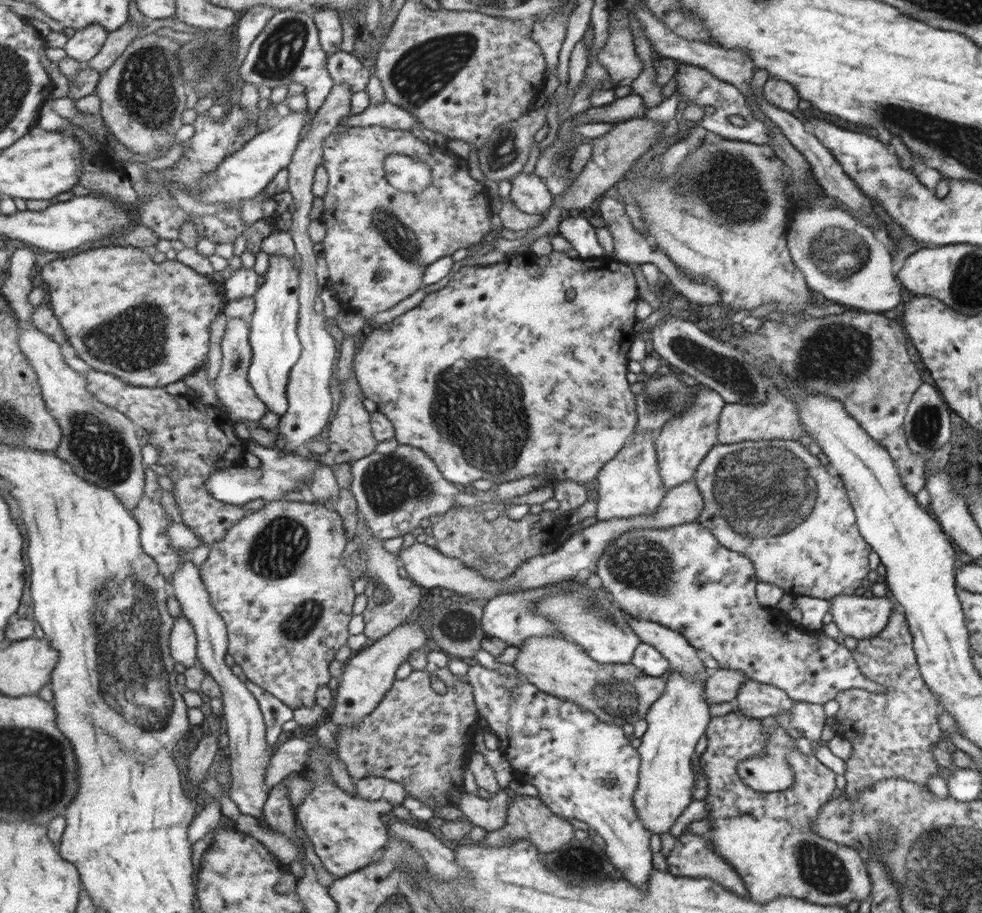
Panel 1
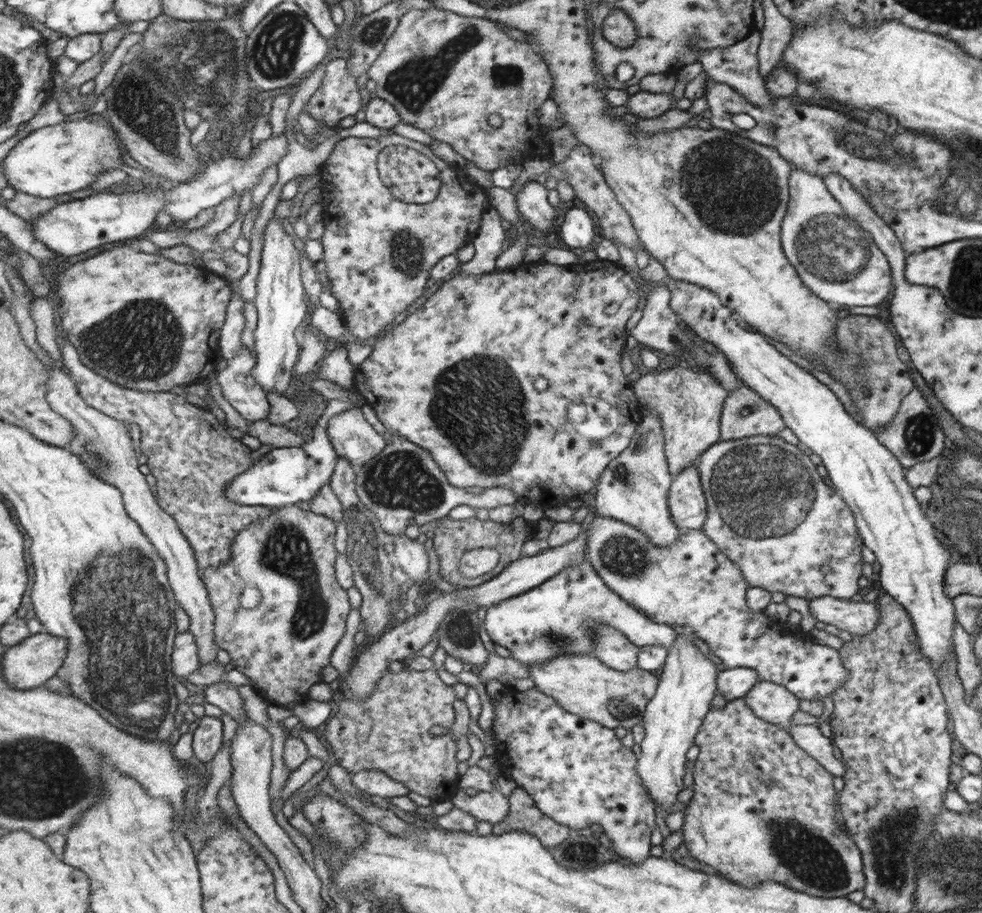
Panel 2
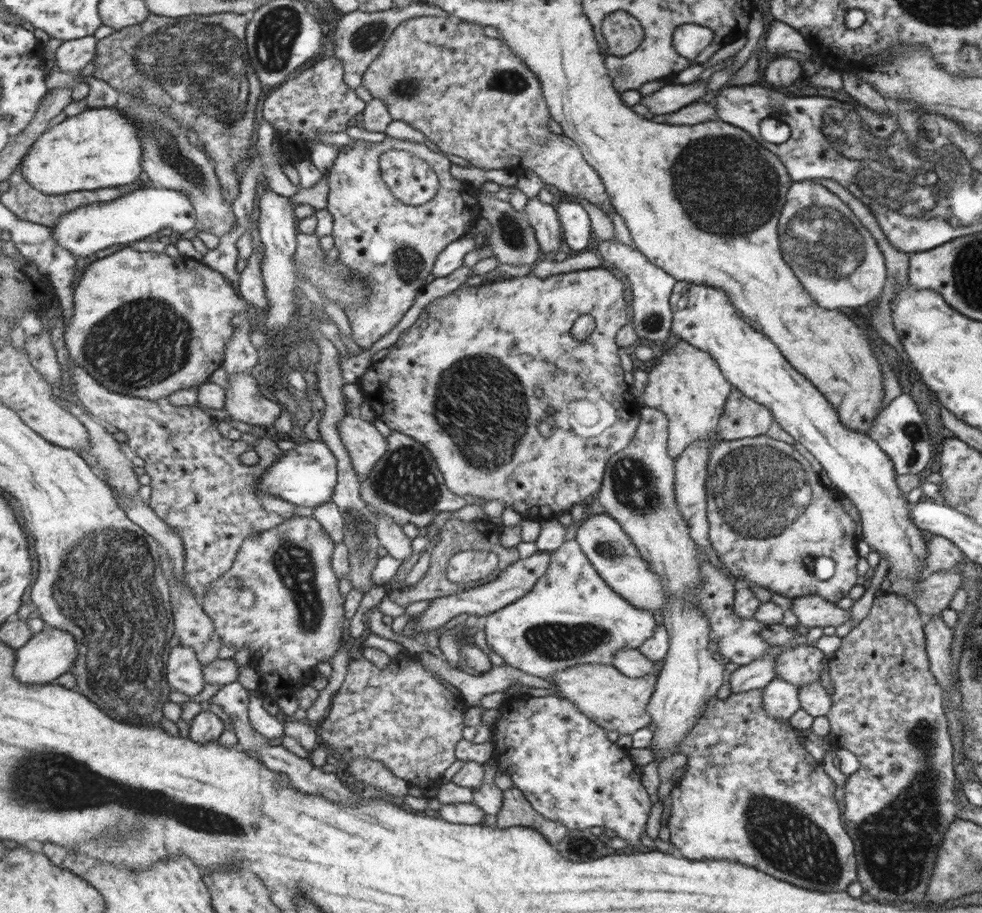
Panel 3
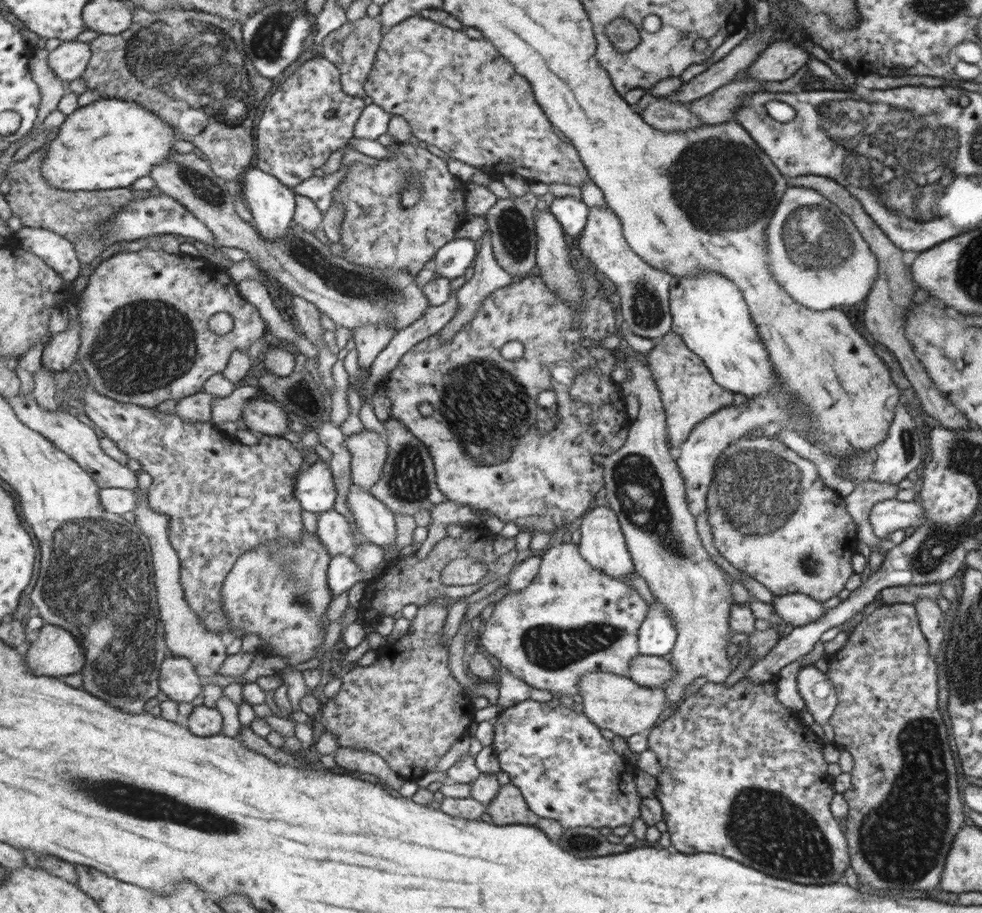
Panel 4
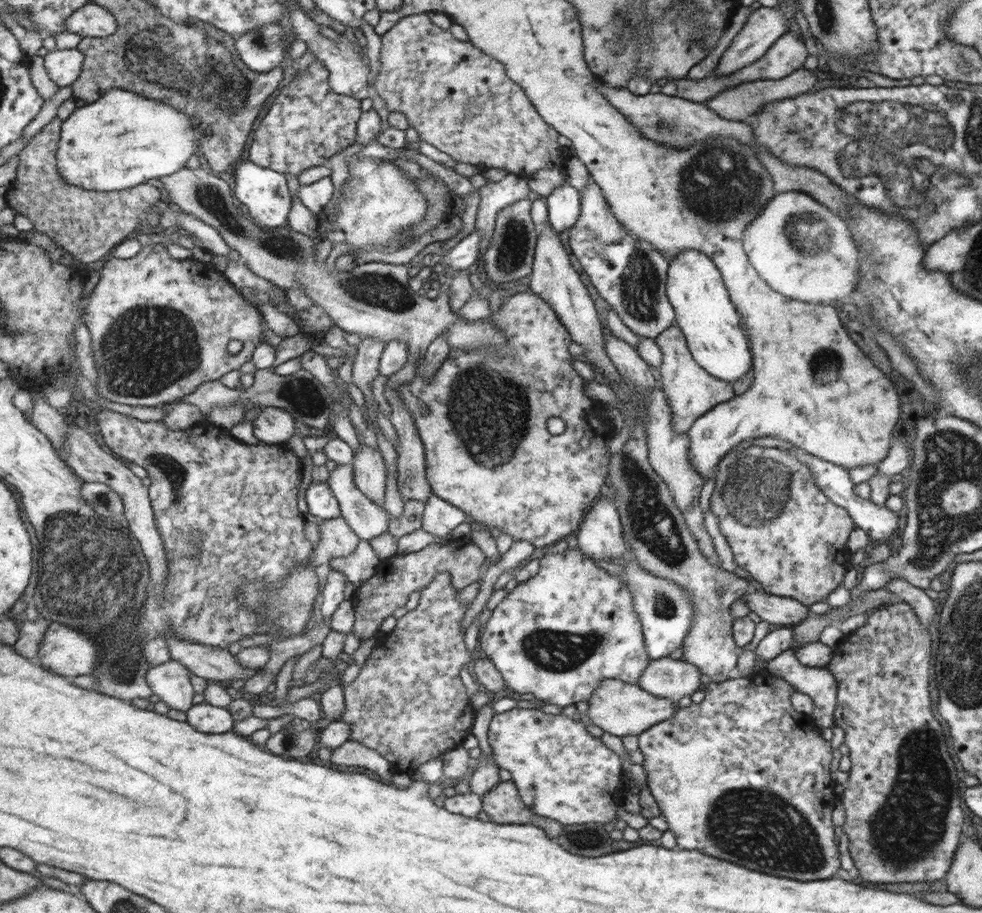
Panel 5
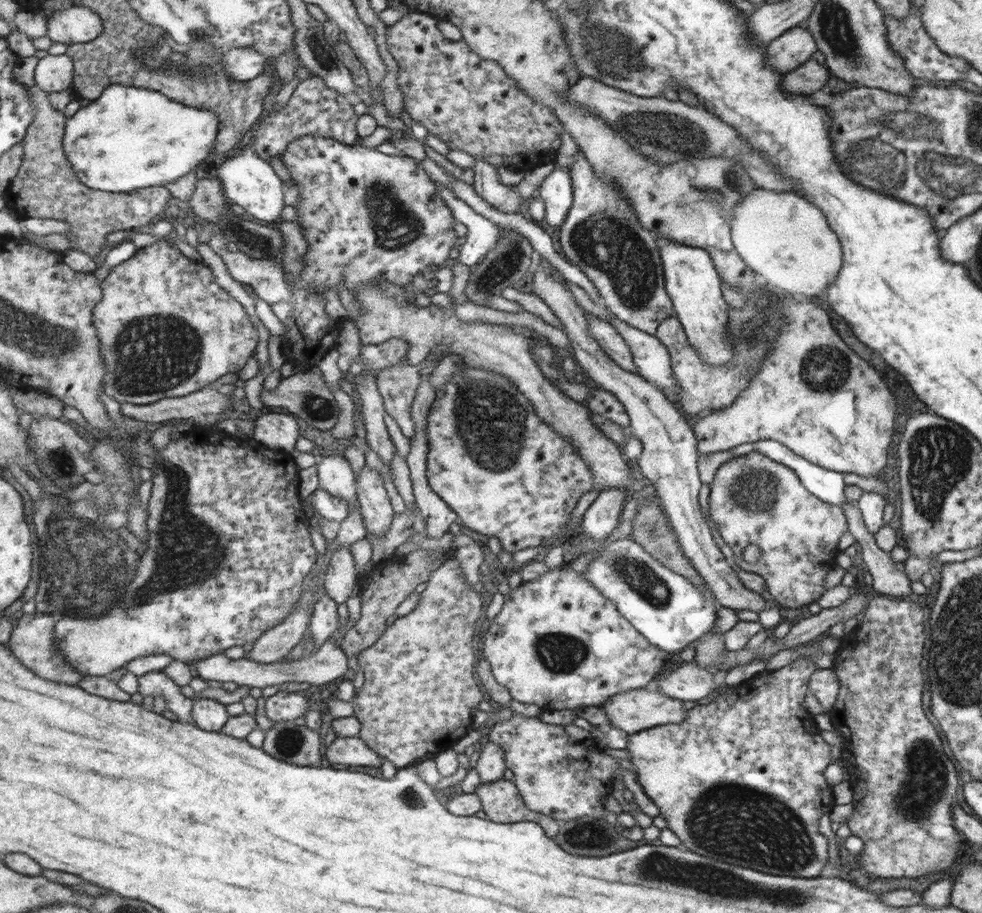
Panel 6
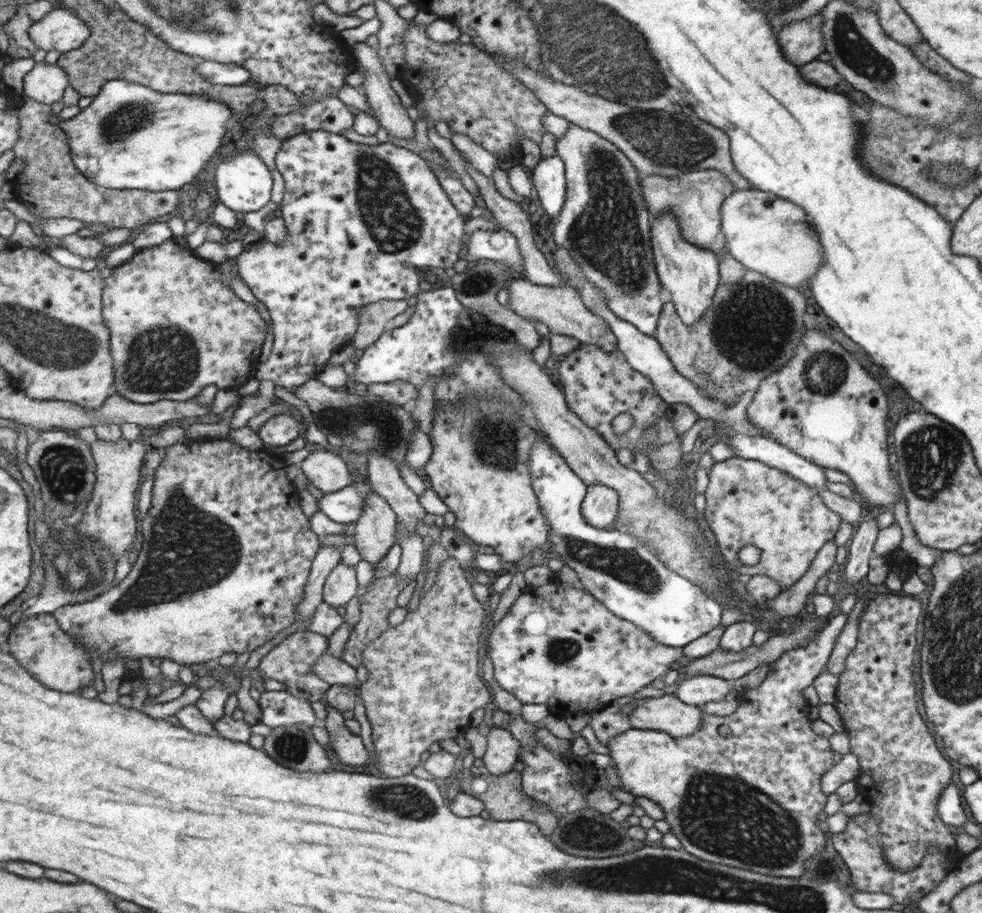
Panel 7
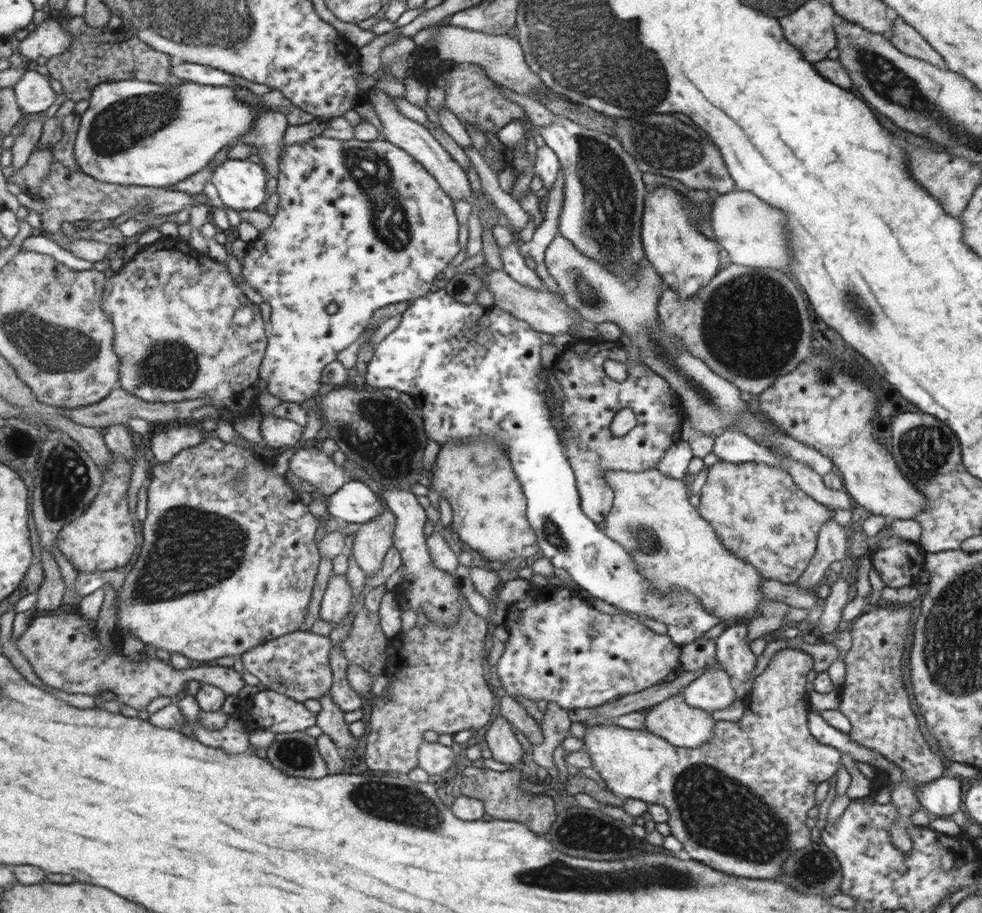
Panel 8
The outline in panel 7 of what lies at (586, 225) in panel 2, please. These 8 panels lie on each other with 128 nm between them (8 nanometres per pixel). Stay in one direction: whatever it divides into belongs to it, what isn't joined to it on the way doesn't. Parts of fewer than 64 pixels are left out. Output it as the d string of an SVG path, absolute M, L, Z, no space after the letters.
M558 155L543 157L529 172L532 196L539 201L540 212L555 220L565 196L564 164Z

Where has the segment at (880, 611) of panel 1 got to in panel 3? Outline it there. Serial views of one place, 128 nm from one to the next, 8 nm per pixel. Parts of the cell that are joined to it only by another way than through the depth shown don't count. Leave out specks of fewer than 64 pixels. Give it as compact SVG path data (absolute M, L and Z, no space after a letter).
M805 595L790 599L790 609L798 620L797 628L803 630L819 626L839 626L849 618L849 609L844 610L821 596Z

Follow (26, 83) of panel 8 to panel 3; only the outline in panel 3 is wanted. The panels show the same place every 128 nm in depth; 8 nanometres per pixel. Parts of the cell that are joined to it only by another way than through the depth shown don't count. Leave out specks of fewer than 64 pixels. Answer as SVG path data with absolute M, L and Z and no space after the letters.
M95 36L65 41L56 52L56 66L63 72L77 74L97 57L98 49Z

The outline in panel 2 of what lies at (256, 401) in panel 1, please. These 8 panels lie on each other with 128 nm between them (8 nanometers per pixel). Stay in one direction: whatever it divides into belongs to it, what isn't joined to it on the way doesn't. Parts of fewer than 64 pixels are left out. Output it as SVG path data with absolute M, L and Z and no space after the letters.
M244 344L235 358L223 361L216 377L227 400L251 422L267 419L272 409L266 390L253 376L256 365L251 348Z

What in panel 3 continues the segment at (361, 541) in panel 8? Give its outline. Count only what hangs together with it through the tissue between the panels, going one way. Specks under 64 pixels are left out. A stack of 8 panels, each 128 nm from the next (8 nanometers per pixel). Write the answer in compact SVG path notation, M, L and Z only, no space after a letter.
M356 413L348 414L339 428L361 482L385 452L385 438L371 422L361 420Z

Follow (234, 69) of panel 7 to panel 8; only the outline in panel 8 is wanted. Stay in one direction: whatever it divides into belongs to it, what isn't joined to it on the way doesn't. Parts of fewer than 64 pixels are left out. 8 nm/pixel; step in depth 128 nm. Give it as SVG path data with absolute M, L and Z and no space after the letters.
M173 64L170 68L171 72L182 78L197 84L211 86L233 86L233 76L230 72L225 72L223 69L211 68L210 65L204 64Z

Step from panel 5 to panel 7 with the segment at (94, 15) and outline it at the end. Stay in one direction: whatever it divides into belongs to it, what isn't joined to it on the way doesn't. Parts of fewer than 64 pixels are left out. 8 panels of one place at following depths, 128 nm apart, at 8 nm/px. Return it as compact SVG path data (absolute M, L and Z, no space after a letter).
M59 7L51 10L42 19L35 22L29 29L28 35L36 45L46 52L56 50L59 54L79 48L85 41L91 38L90 26L74 10Z

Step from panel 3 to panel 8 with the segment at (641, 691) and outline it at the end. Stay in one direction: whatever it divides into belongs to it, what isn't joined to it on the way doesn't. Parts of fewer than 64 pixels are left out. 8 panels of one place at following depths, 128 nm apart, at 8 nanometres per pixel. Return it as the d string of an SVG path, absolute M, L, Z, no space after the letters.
M681 692L662 700L647 710L641 710L643 715L643 729L656 736L662 737L667 743L678 748L695 749L707 744L714 728L714 720L703 709L693 708L685 704Z

